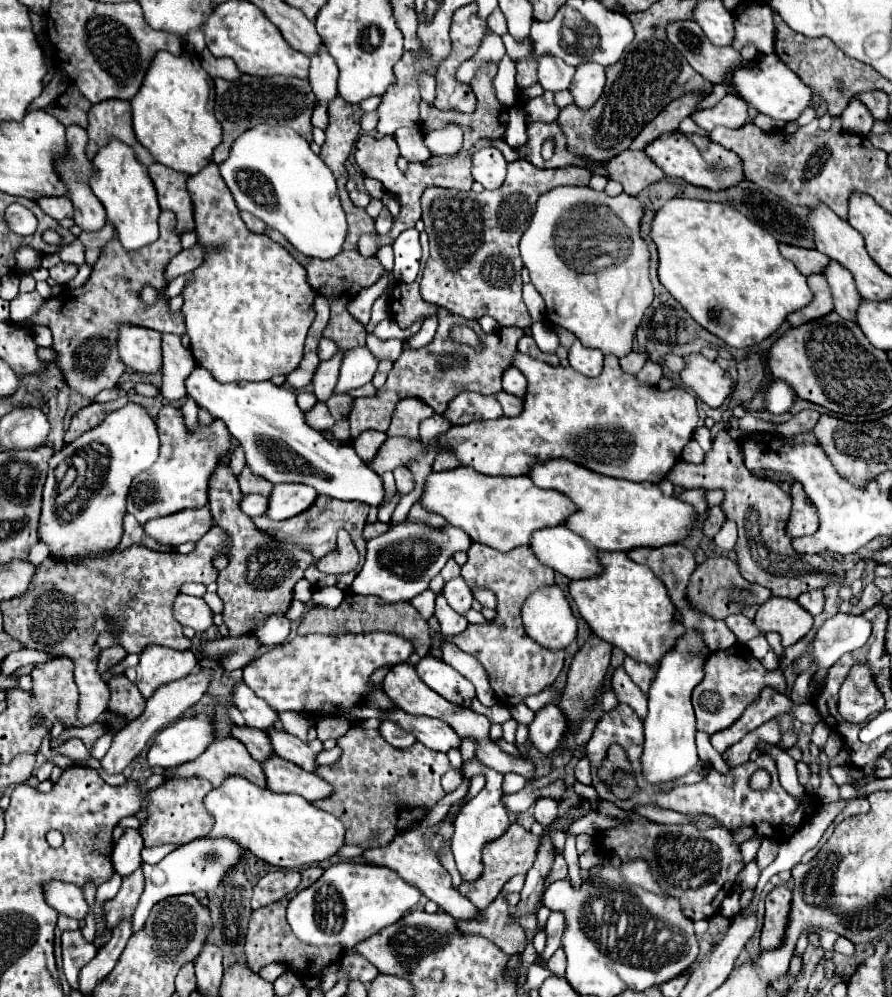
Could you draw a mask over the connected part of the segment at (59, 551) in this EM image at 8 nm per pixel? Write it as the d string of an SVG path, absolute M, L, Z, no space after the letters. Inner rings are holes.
M127 403L123 409L113 411L111 415L105 417L101 425L95 429L87 431L73 443L65 445L61 451L57 451L49 460L49 471L43 487L43 502L41 512L41 523L39 523L39 533L41 541L45 541L51 549L51 555L57 559L73 559L73 557L87 557L87 551L103 551L103 549L113 549L121 541L123 535L123 515L125 515L125 497L129 493L131 481L135 475L141 471L149 469L159 455L159 435L157 435L157 425L155 419L147 413L147 409L139 403ZM92 442L102 443L108 448L108 457L111 463L108 464L105 474L105 483L93 495L93 499L87 503L87 507L77 513L71 521L63 521L57 517L54 506L57 495L57 483L53 469L59 465L59 461L65 461L67 457L75 455L79 449L91 445Z

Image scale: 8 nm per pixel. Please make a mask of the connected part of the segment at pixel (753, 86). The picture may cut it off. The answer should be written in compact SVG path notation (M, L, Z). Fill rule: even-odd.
M775 53L759 55L757 59L751 59L747 65L739 67L731 77L731 85L747 105L757 109L757 113L769 115L785 123L795 121L801 111L809 107L811 101L811 89L793 71L789 71L789 67L785 67L785 63L781 63Z

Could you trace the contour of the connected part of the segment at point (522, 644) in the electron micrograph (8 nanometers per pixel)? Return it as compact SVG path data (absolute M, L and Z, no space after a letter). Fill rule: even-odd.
M471 543L467 551L467 563L461 567L461 577L467 581L471 589L483 587L491 589L497 595L497 617L489 625L467 625L467 629L455 637L445 637L441 633L439 622L435 616L429 619L429 632L431 635L431 654L442 659L441 641L451 641L455 643L461 651L473 655L487 671L491 689L495 691L495 697L499 699L501 705L513 707L523 703L527 695L535 695L551 685L561 667L563 667L563 653L553 653L545 651L539 643L535 643L523 627L521 621L521 607L529 595L533 595L541 587L553 585L553 569L541 565L529 545L515 547L513 551L501 553L493 547L485 547L483 543Z

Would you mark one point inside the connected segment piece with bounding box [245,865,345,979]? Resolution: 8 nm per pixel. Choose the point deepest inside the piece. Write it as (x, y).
(269, 940)

